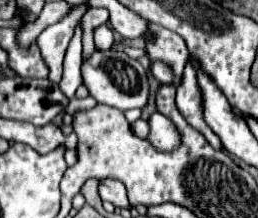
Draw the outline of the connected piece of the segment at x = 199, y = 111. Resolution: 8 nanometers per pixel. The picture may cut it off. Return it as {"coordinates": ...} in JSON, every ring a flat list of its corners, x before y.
{"coordinates":[[187,63,185,71,183,71,183,83,177,89,177,109,181,111,181,115,185,117,185,121,201,131,201,135,209,141,209,145,213,149,221,149,221,141,219,137,207,127,207,123,203,121,203,107,201,107,201,95,199,95,199,87,197,87,197,79,195,79,195,71,191,67,191,63]]}

